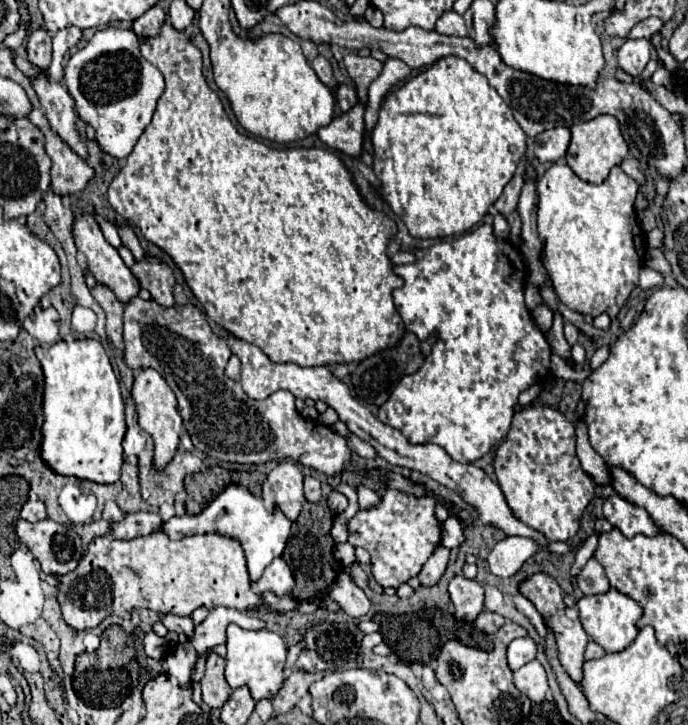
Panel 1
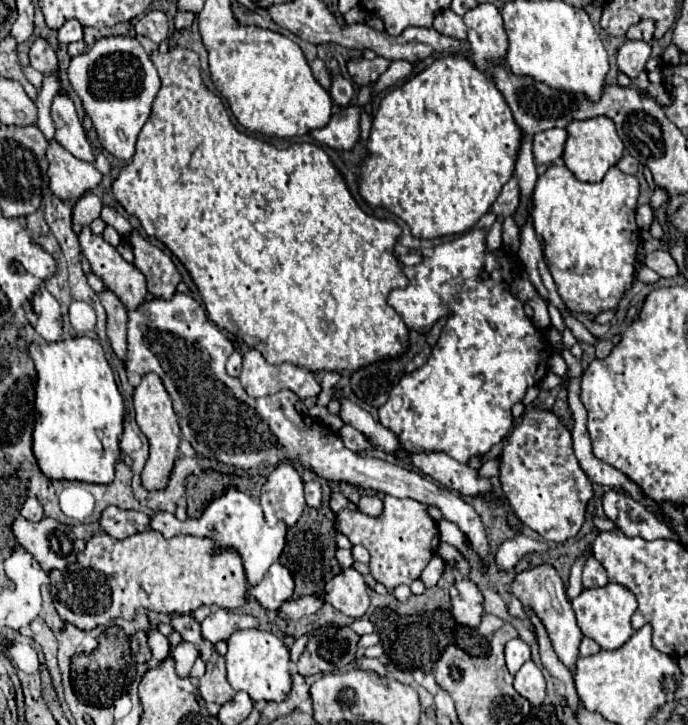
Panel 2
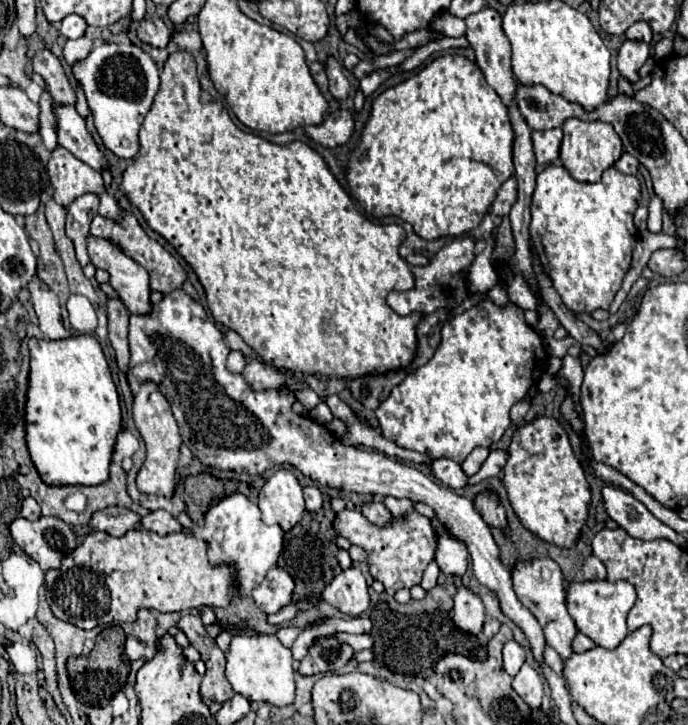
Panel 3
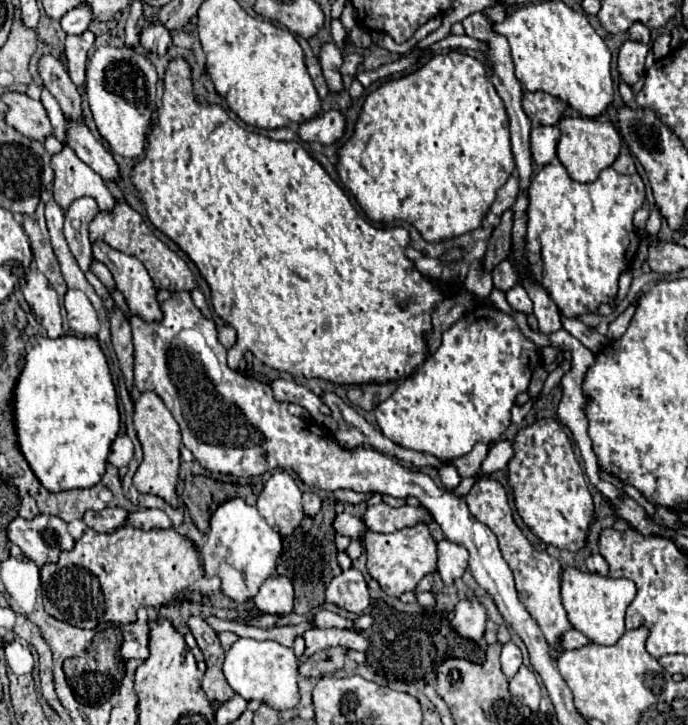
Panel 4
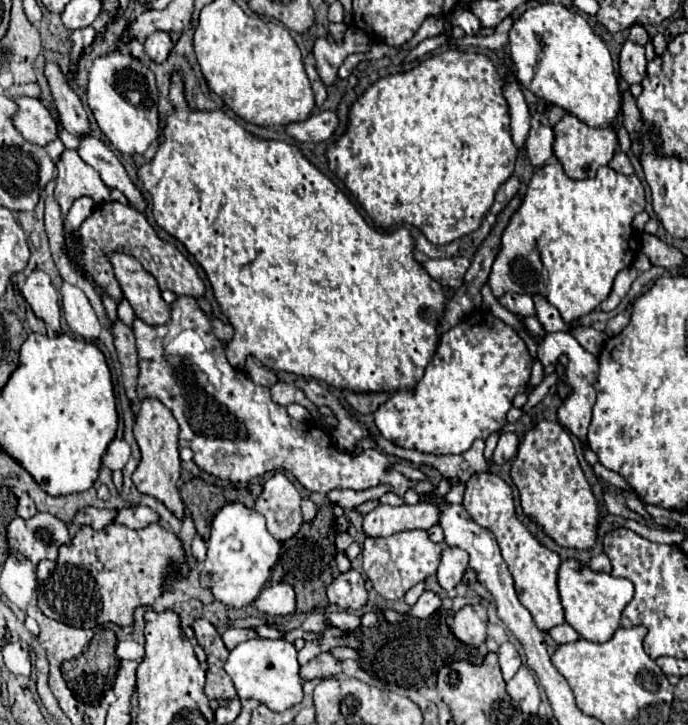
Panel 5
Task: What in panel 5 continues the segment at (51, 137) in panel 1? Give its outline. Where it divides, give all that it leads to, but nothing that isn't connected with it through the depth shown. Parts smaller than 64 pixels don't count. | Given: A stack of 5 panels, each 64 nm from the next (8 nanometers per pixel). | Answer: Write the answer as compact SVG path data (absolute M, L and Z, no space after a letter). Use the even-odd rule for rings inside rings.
M64 150L56 168L58 178L54 196L64 216L68 214L72 202L80 196L90 196L96 204L110 200L110 188L100 180L100 174L78 156L76 150Z

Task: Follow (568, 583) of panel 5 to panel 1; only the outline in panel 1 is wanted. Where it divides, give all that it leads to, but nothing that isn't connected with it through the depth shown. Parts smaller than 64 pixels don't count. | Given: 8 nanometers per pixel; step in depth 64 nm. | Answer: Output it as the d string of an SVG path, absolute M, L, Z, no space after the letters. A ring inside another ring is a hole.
M610 588L604 594L594 594L594 596L582 596L578 602L578 614L580 614L580 624L584 628L584 632L596 642L600 644L606 652L620 652L624 650L628 644L632 644L632 640L638 636L638 628L636 628L636 620L640 618L640 604L636 604L630 596L618 592L616 588Z

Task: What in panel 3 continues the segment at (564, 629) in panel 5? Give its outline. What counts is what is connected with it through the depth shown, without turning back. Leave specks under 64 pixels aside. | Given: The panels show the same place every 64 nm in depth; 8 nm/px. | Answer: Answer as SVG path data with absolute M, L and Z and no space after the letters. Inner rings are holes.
M578 632L576 638L572 640L572 650L574 650L574 652L586 652L588 648L594 648L594 646L596 646L596 644L594 644L588 636L584 636L582 632Z

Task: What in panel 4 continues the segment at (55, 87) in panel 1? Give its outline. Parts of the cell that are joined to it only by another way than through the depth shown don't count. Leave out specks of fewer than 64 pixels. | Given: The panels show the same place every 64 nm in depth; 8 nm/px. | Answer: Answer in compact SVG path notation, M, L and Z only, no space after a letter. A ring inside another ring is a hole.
M66 122L66 132L68 132L66 146L70 146L84 164L98 172L106 182L120 180L120 170L114 156L104 148L104 144L100 144L92 136L84 122Z

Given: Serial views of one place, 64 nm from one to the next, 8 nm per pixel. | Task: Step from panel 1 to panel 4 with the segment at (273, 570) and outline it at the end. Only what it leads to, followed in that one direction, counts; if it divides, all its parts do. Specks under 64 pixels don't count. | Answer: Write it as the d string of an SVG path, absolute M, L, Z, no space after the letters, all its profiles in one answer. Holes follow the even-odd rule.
M270 576L254 596L254 604L264 614L290 614L294 604L292 582L286 576Z

